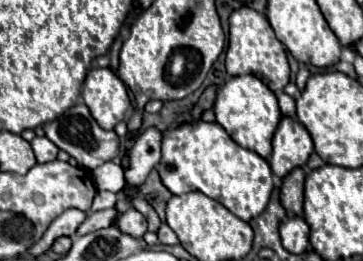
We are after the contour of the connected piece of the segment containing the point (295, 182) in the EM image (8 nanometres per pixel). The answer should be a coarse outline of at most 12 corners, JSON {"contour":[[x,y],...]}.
{"contour":[[302,169],[282,179],[280,201],[292,215],[304,207]]}

